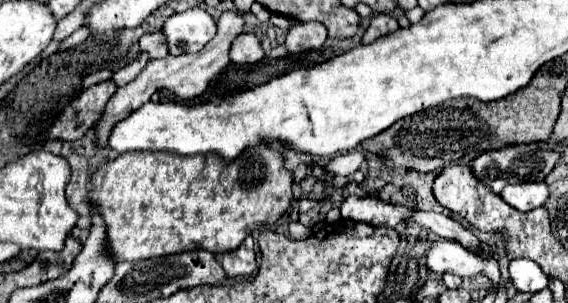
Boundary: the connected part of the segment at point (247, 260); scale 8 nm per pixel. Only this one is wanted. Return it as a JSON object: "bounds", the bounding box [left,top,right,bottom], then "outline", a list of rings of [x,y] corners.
{"bounds":[215,236,255,276],"outline":[[[247,236],[239,248],[233,252],[223,252],[215,256],[217,262],[223,266],[227,276],[247,276],[255,270],[255,250],[253,250],[253,236]]]}

